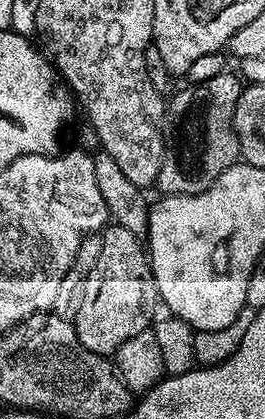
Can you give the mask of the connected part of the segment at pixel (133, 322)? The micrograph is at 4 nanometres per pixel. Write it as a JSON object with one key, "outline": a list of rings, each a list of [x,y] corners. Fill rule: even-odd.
{"outline":[[[118,225],[104,226],[101,234],[101,253],[89,273],[89,281],[85,281],[85,297],[73,322],[85,349],[111,357],[129,337],[137,337],[137,333],[152,326],[157,315],[155,306],[160,306],[161,300],[140,236]]]}

